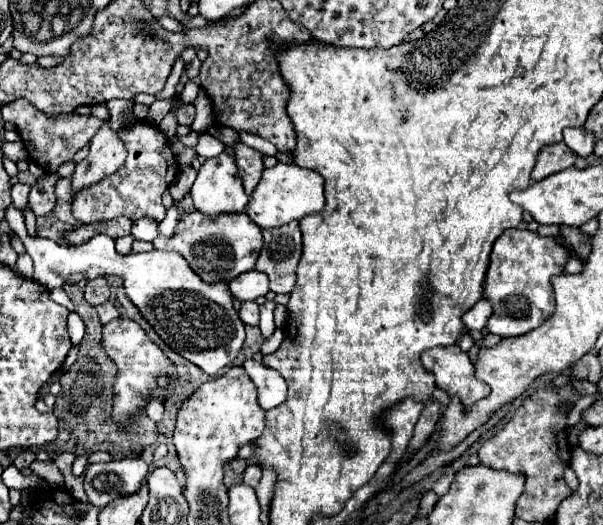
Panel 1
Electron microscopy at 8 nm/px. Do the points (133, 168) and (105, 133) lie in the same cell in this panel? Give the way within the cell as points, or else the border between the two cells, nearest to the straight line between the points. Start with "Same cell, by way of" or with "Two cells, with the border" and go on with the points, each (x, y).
Two cells, with the border (82, 192), (85, 188), (98, 184), (107, 176), (118, 172), (119, 168), (122, 168), (123, 164), (125, 164), (127, 149), (118, 137), (117, 131)

